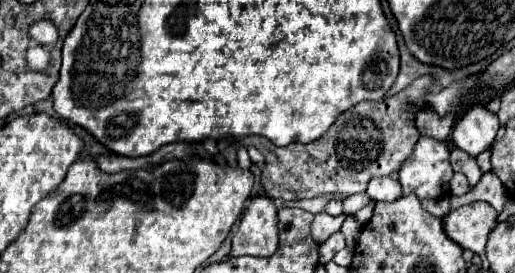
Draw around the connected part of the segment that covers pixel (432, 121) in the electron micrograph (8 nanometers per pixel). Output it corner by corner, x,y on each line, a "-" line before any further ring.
428,108
428,110
422,110
416,116
416,126
420,126
422,136
434,136
438,140
446,140
448,138
448,128
454,124
454,118
456,118
454,114
448,114
444,118
440,118
436,112
432,112

